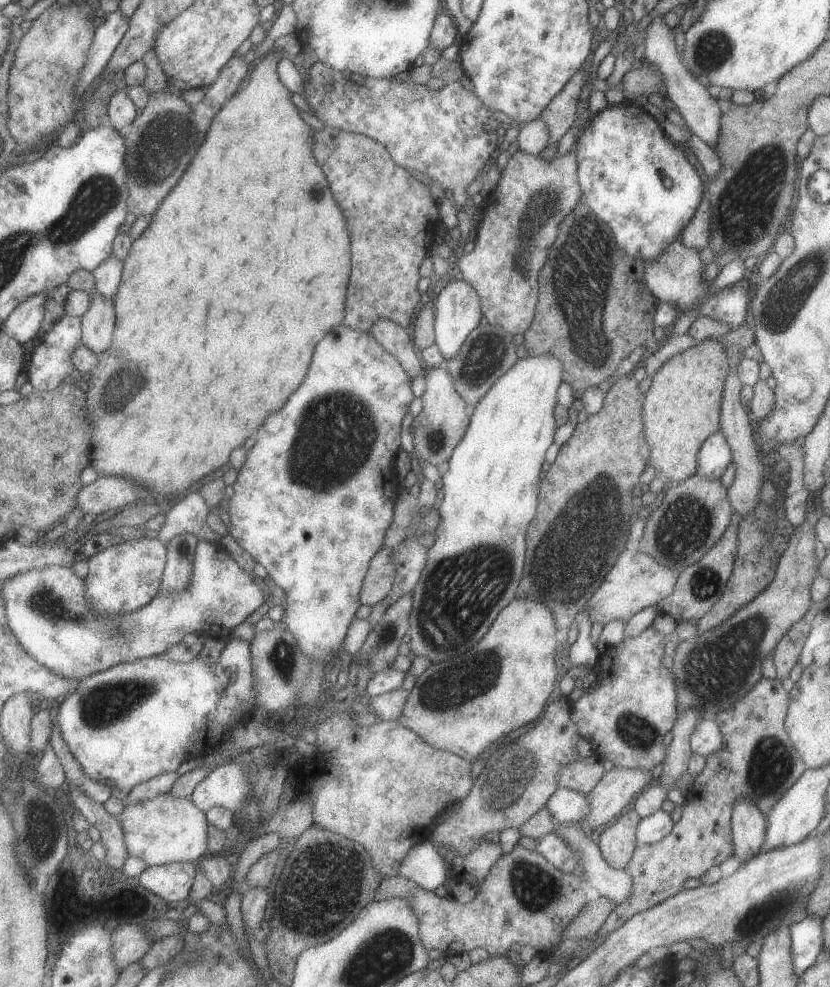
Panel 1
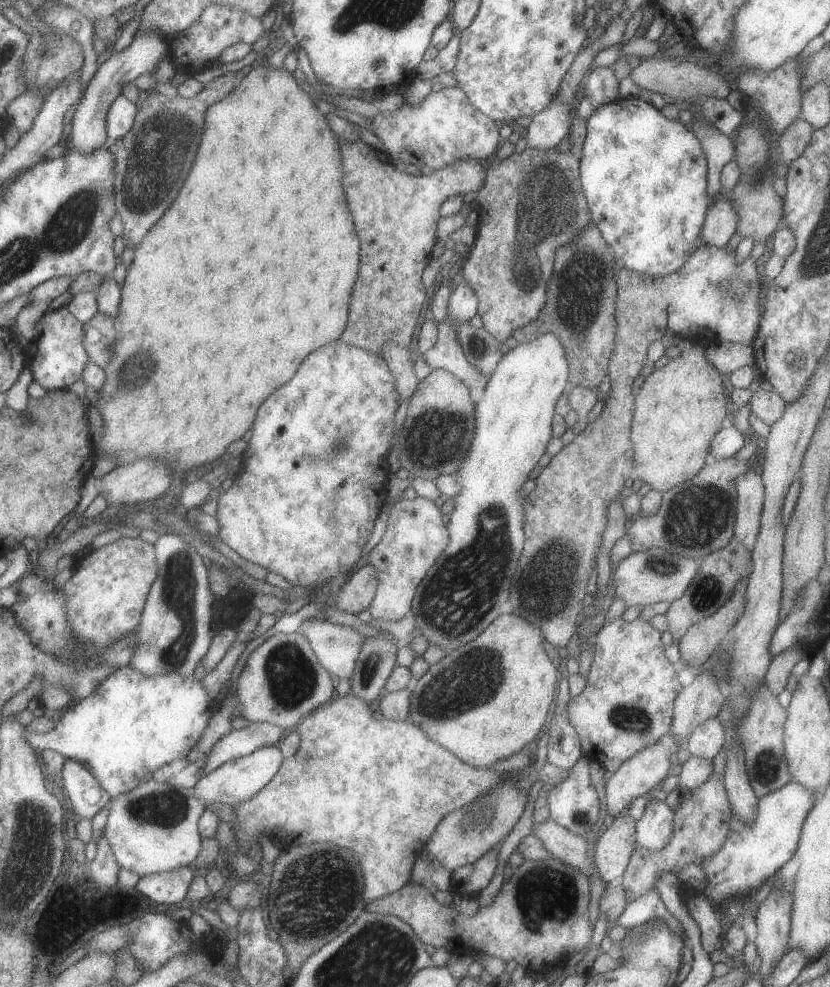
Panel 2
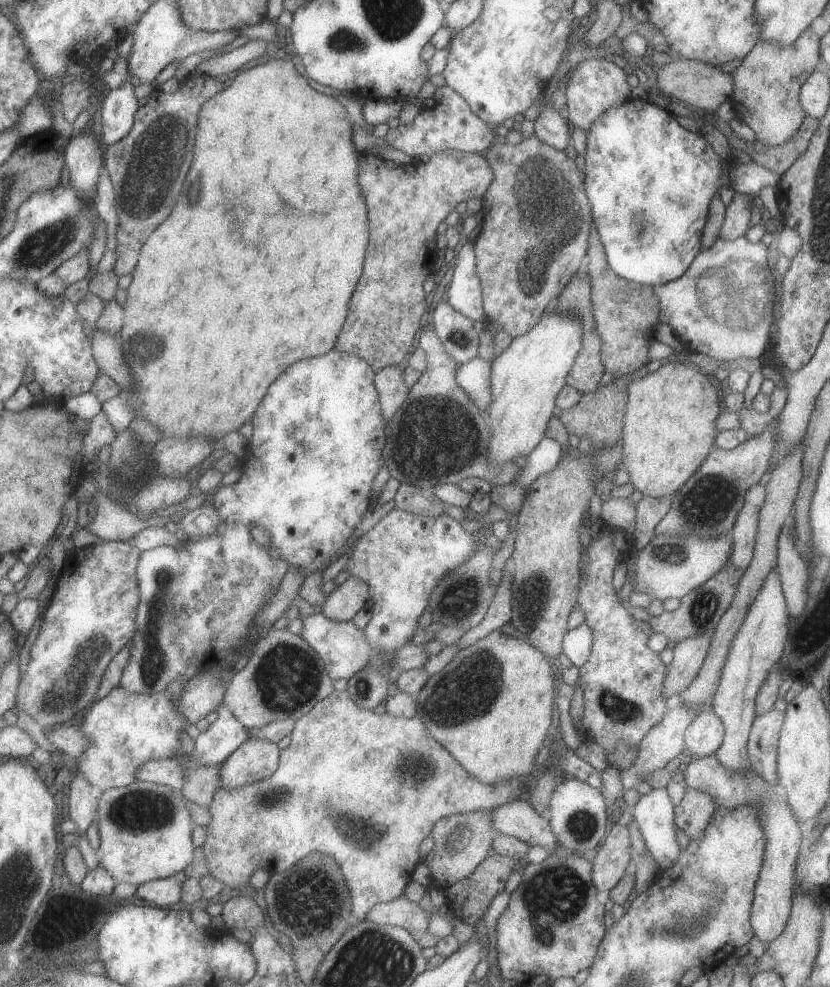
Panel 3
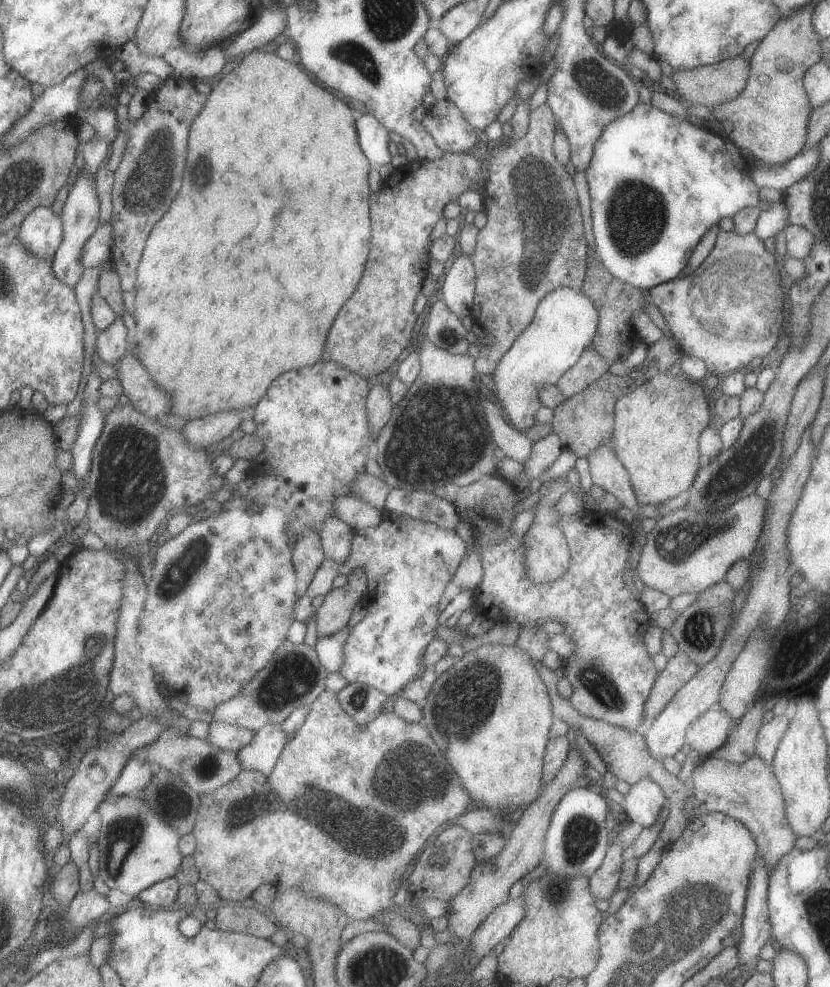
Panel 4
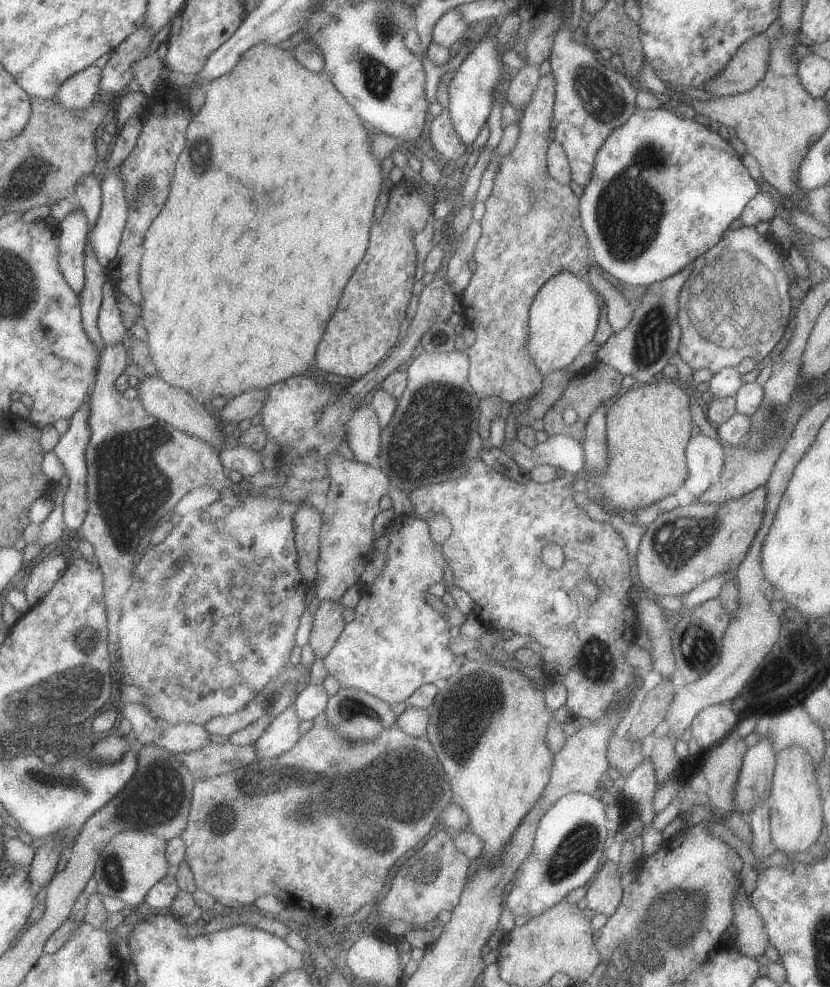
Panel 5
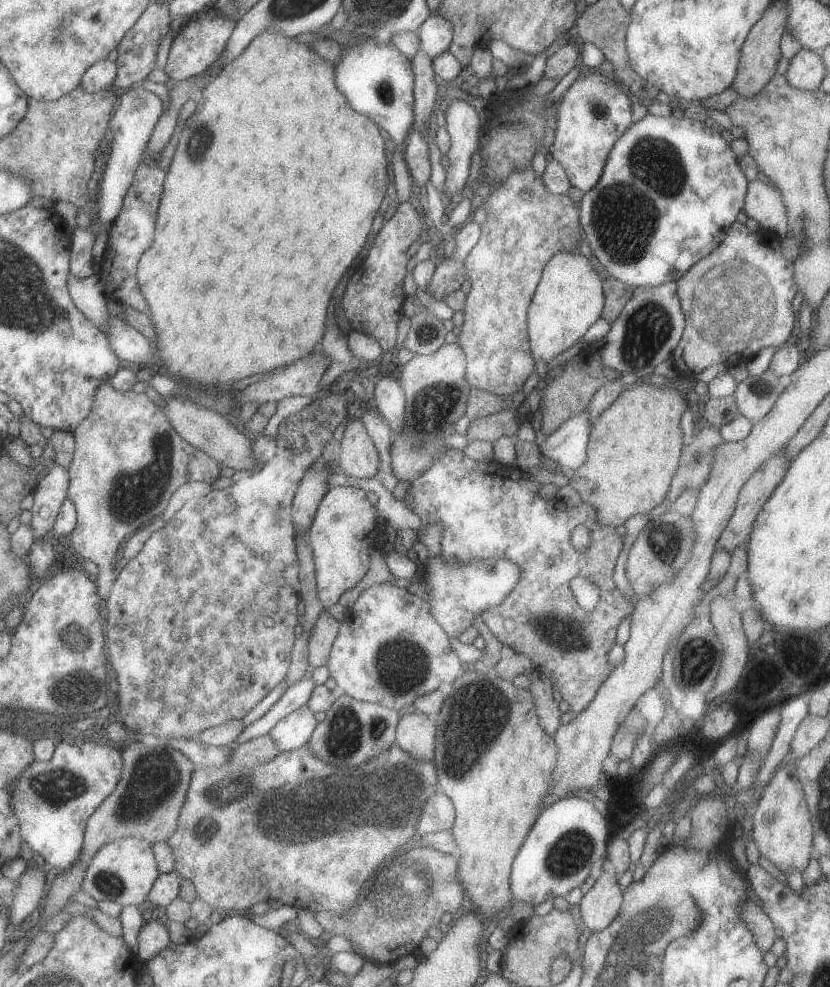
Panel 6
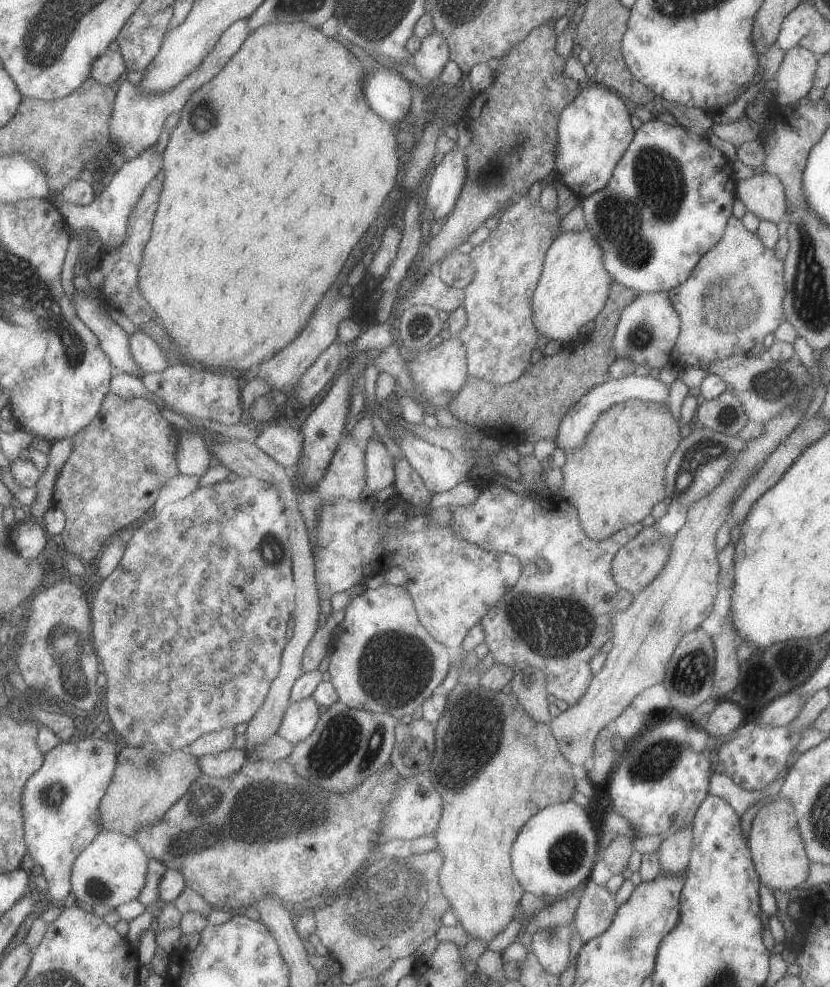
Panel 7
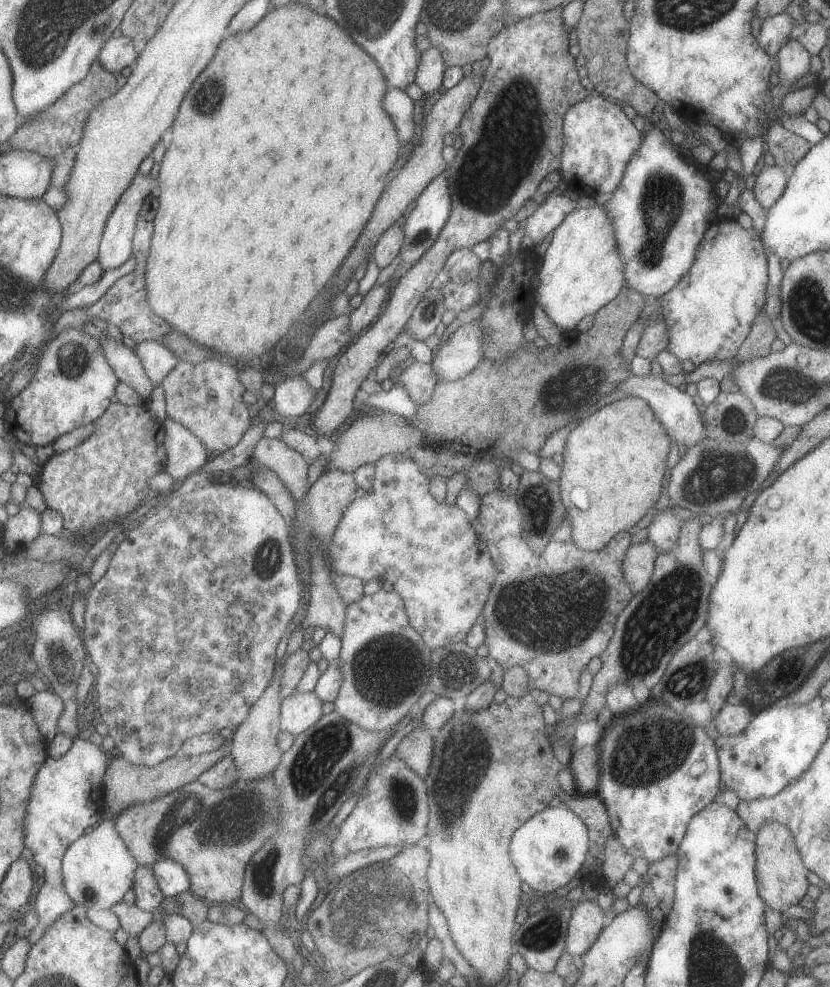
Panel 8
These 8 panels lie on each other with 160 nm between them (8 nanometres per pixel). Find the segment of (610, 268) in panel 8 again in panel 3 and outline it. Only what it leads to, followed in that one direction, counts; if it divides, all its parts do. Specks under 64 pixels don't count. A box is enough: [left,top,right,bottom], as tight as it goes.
[486,307,583,467]

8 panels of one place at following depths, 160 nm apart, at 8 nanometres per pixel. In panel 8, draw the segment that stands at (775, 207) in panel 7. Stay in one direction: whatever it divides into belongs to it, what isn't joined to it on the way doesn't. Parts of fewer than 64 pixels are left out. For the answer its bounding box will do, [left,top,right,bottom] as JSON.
[753,165,789,212]

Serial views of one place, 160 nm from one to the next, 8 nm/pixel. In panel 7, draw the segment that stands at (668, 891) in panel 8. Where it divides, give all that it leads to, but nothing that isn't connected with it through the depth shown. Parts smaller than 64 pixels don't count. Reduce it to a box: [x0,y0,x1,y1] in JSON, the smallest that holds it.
[659,823,693,873]

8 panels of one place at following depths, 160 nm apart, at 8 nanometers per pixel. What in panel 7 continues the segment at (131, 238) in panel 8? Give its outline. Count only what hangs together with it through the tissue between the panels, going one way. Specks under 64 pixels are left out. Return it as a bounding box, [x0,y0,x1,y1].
[56,150,165,247]

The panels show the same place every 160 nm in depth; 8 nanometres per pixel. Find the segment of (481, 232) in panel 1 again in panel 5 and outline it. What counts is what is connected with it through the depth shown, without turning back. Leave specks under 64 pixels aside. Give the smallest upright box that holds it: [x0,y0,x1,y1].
[463,73,588,405]

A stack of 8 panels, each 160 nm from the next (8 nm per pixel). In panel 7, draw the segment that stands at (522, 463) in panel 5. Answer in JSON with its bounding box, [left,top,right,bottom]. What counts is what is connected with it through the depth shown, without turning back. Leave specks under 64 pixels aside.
[555,374,669,454]

